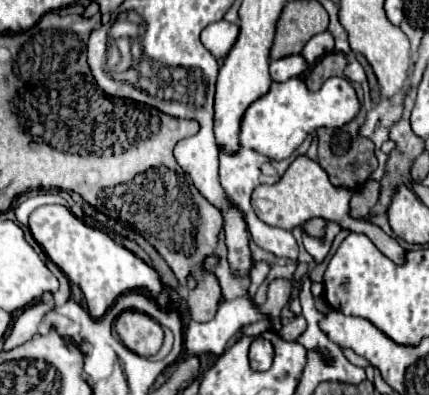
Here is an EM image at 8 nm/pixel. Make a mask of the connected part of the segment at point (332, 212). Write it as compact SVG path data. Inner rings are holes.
M306 155L296 157L294 163L286 169L286 173L282 175L282 179L274 185L260 185L254 189L252 193L252 207L256 211L256 215L272 225L272 227L280 227L280 229L288 229L292 231L294 227L302 227L306 221L320 217L326 219L330 223L338 223L342 229L354 231L354 233L364 233L370 237L370 241L374 241L374 245L394 263L402 265L404 263L404 249L398 245L396 239L388 237L378 225L370 223L368 219L352 219L350 215L350 197L354 191L346 189L346 187L334 187L328 181L326 171L312 159L308 159Z

